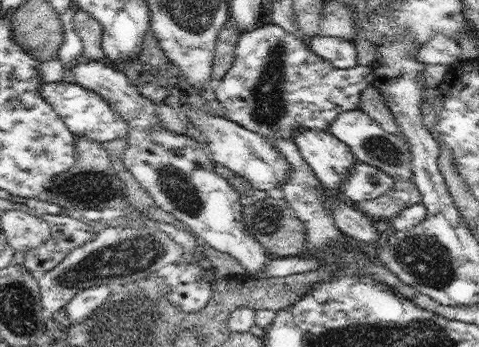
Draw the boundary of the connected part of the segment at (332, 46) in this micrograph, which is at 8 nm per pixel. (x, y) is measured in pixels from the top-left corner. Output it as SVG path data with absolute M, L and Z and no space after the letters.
M314 35L309 40L311 49L337 68L353 68L357 66L357 52L352 40L340 37Z

